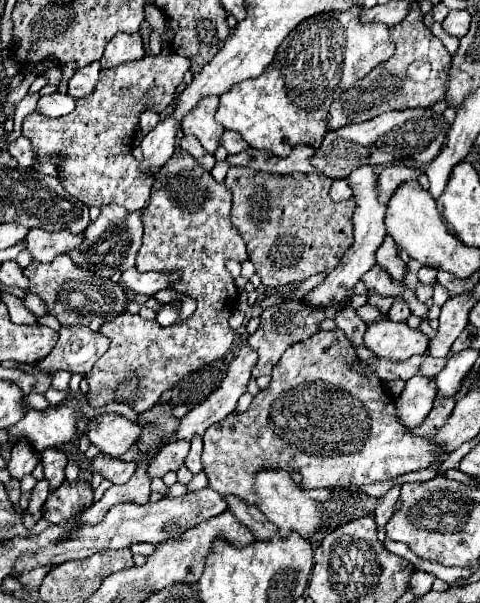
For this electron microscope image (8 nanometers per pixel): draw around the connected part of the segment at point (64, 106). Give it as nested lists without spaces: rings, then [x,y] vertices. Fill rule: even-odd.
[[[55,92],[51,96],[39,98],[37,110],[49,118],[59,118],[69,114],[75,108],[75,100],[67,92]]]

